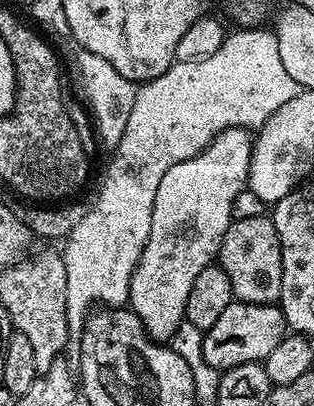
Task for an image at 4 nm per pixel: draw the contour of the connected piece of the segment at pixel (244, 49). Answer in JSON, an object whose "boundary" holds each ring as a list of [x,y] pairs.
{"boundary":[[[263,26],[236,29],[233,35],[232,32],[225,34],[222,45],[210,56],[175,62],[170,69],[166,69],[166,73],[162,73],[162,77],[154,77],[149,83],[137,86],[126,130],[122,133],[122,141],[118,141],[111,152],[112,160],[104,171],[96,204],[80,220],[76,219],[71,224],[71,231],[62,243],[66,265],[66,325],[69,336],[72,336],[66,348],[69,367],[76,369],[80,366],[80,340],[76,337],[84,332],[84,323],[97,306],[96,299],[101,299],[101,304],[110,307],[122,307],[128,302],[132,274],[150,237],[154,193],[158,193],[158,181],[166,177],[166,169],[206,149],[212,138],[228,127],[259,129],[296,95],[298,88],[294,77],[286,73],[282,57],[278,57],[276,32],[264,30]]]}

